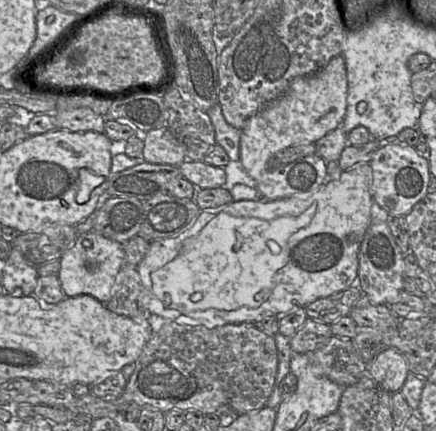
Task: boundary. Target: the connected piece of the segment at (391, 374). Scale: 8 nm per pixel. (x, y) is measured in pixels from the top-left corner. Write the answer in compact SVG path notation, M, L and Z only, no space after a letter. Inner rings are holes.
M394 348L383 350L367 366L367 374L385 391L393 394L403 387L409 370L404 356Z

